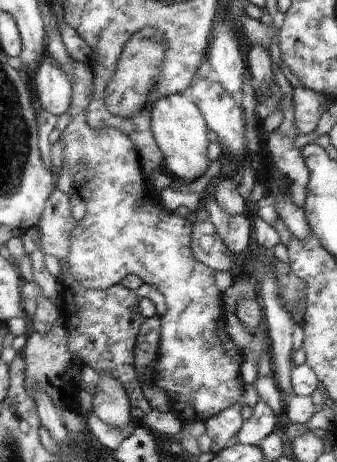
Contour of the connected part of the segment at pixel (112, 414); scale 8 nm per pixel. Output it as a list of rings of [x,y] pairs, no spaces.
[[[115,375],[100,376],[96,395],[92,396],[92,404],[91,413],[110,427],[123,428],[133,421],[127,391],[120,378]]]

